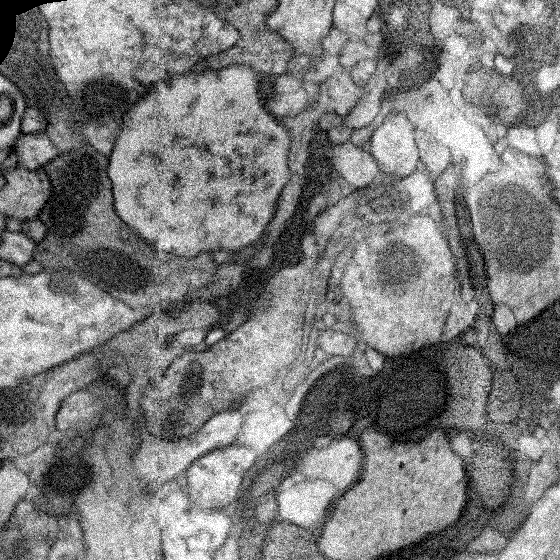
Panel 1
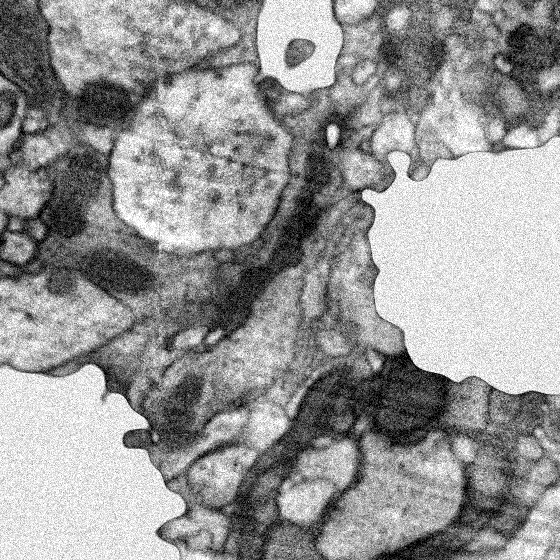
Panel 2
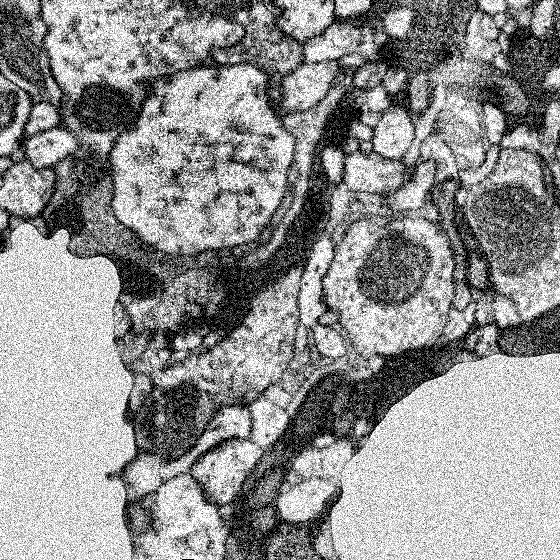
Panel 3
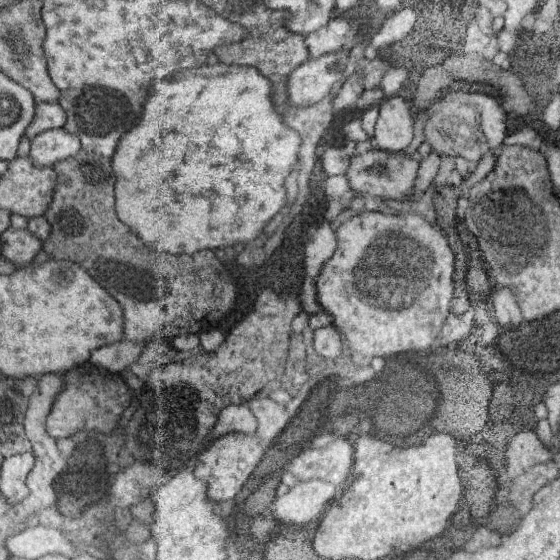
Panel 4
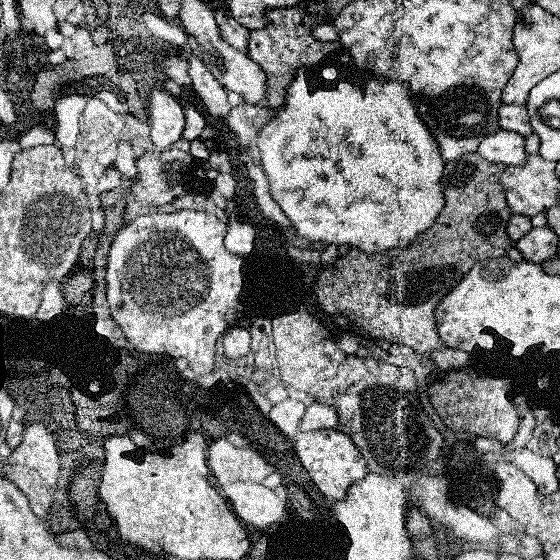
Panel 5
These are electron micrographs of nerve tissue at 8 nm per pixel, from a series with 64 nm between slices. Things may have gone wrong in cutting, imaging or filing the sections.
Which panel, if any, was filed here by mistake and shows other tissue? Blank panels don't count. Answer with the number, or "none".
none

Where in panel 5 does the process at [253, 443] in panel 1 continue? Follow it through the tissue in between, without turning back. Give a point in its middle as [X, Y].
[285, 416]

